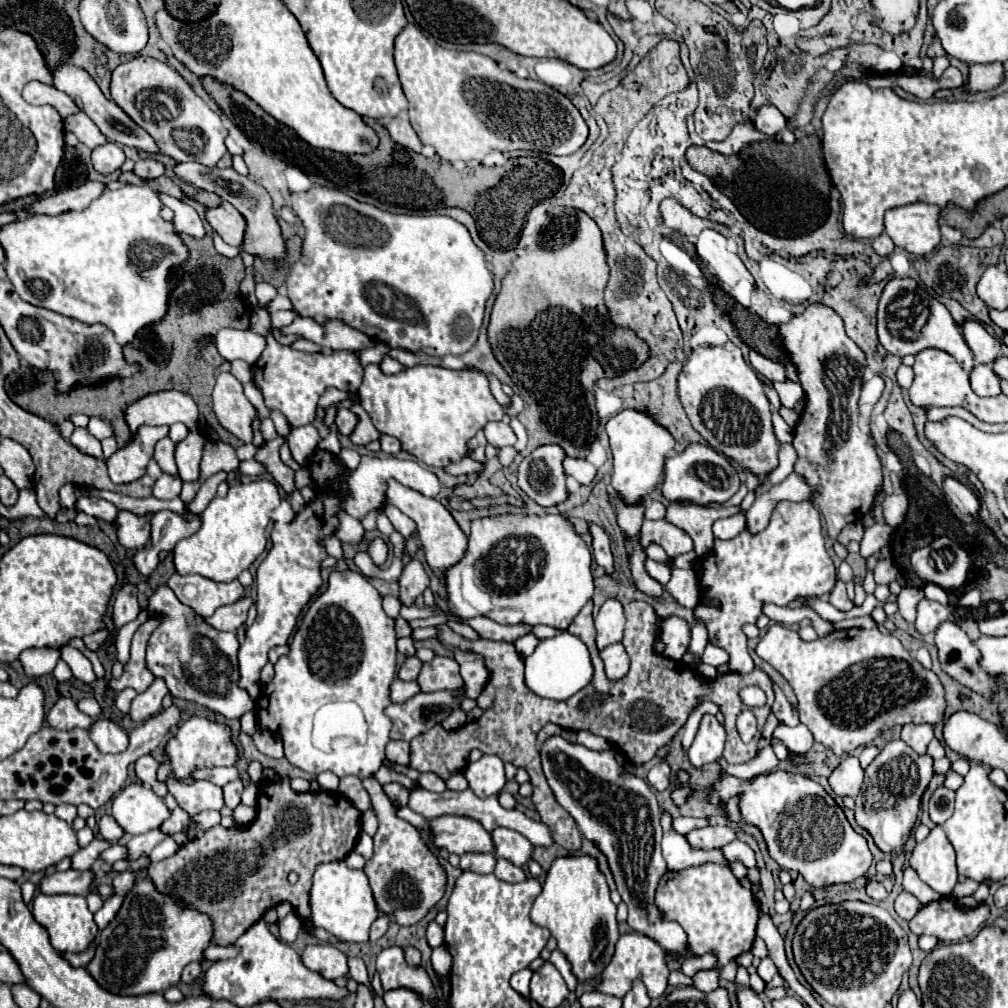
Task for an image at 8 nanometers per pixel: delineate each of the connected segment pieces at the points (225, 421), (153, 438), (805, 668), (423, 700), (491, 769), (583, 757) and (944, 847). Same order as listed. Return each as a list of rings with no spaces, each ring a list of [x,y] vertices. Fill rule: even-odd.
[[[221,372],[217,376],[213,388],[213,412],[225,430],[243,442],[253,440],[253,420],[257,418],[257,408],[245,398],[243,384],[231,372]]]
[[[139,426],[135,434],[131,434],[129,442],[125,442],[115,454],[107,458],[109,476],[115,484],[127,484],[143,476],[147,460],[153,458],[153,448],[157,440],[167,436],[169,426]]]
[[[773,624],[759,641],[757,654],[775,666],[793,686],[799,700],[799,718],[811,730],[815,742],[831,748],[837,756],[845,756],[859,746],[873,742],[881,732],[903,724],[935,724],[943,718],[945,696],[935,672],[921,668],[917,660],[901,646],[893,634],[881,634],[877,628],[835,630],[813,642],[805,642],[793,628]]]
[[[467,688],[439,690],[431,694],[419,692],[403,704],[389,704],[385,714],[391,718],[391,740],[413,740],[429,728],[441,724],[467,698]]]
[[[473,749],[469,756],[471,762],[467,762],[463,774],[469,782],[469,788],[475,792],[475,796],[487,798],[499,794],[503,786],[503,791],[511,794],[518,793],[520,785],[515,780],[507,780],[505,784],[503,760],[499,760],[499,756],[489,756],[478,749]]]
[[[549,736],[539,746],[539,756],[555,800],[575,818],[579,830],[607,856],[617,890],[629,906],[627,924],[635,932],[657,940],[659,946],[669,952],[685,952],[687,936],[683,928],[675,922],[663,922],[659,910],[653,906],[655,888],[667,872],[667,864],[661,856],[661,812],[649,784],[635,774],[621,776],[623,766],[617,764],[611,750],[595,752],[563,736]]]
[[[935,826],[929,836],[915,846],[909,864],[917,870],[919,878],[935,892],[953,892],[959,876],[955,864],[955,850],[941,826]]]

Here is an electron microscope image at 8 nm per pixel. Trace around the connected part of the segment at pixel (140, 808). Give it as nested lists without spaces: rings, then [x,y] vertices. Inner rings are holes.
[[[129,784],[125,786],[115,798],[113,798],[113,812],[111,816],[117,820],[117,824],[129,832],[129,834],[145,834],[151,828],[159,828],[169,816],[169,808],[165,806],[165,800],[159,798],[151,788],[145,784]]]

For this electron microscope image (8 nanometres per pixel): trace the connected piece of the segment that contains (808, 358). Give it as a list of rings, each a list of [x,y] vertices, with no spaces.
[[[809,304],[801,314],[795,314],[789,322],[779,326],[781,346],[787,352],[789,360],[797,368],[799,382],[805,390],[805,408],[795,426],[793,448],[799,454],[795,462],[795,472],[803,474],[809,484],[817,490],[815,504],[821,510],[827,532],[833,540],[837,534],[851,522],[861,520],[873,506],[873,496],[877,486],[881,486],[881,462],[873,446],[873,436],[861,432],[859,428],[859,398],[863,390],[863,370],[865,370],[865,352],[847,336],[841,316],[825,304]]]

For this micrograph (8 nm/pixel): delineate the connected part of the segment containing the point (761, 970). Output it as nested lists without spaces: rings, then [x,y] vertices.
[[[769,956],[761,960],[761,964],[757,966],[757,974],[759,974],[765,982],[769,982],[769,980],[777,974],[777,968],[775,968],[775,964],[773,964],[773,960],[771,960]]]

